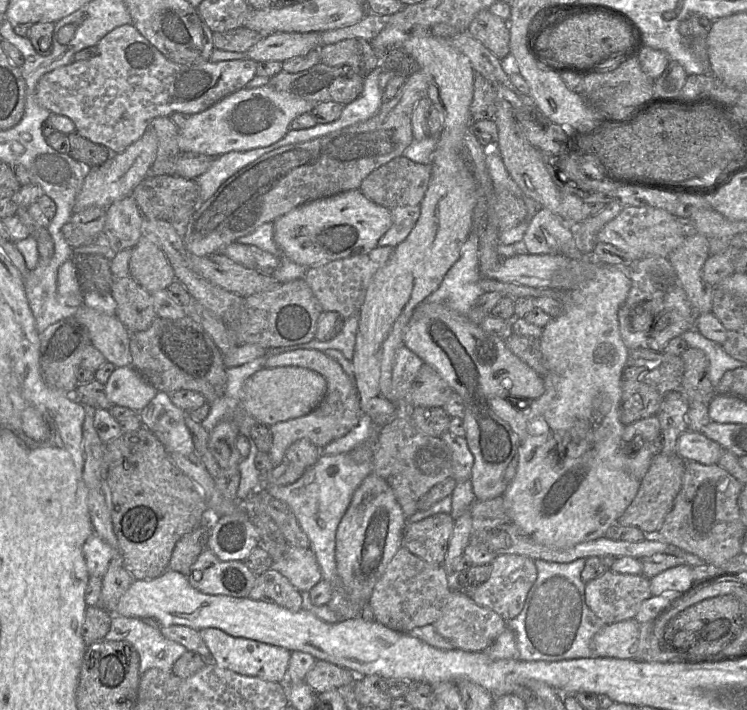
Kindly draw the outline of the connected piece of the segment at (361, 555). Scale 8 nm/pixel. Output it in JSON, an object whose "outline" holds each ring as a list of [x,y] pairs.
{"outline":[[[374,472],[353,493],[336,531],[335,560],[347,599],[361,607],[368,603],[373,588],[388,563],[402,546],[406,518],[389,484]]]}

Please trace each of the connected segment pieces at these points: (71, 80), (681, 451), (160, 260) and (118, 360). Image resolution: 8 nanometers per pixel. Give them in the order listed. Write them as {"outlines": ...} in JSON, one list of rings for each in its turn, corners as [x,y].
{"outlines":[[[[132,24],[114,28],[97,43],[96,48],[97,53],[92,58],[74,61],[44,74],[37,83],[35,95],[39,106],[52,114],[68,117],[73,121],[78,134],[105,146],[112,154],[123,152],[140,139],[152,119],[170,117],[175,112],[185,115],[202,112],[244,88],[256,76],[257,62],[250,59],[216,63],[207,61],[195,65],[176,64],[165,58]]],[[[687,430],[676,443],[676,454],[685,461],[691,460],[703,465],[717,464],[725,449],[701,432]]],[[[143,234],[131,249],[129,274],[149,293],[168,289],[176,280],[165,253]]],[[[81,305],[74,317],[88,329],[91,344],[116,367],[131,366],[130,332],[117,315]]]]}

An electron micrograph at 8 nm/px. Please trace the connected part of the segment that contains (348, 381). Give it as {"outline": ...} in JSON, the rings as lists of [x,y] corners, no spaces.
{"outline":[[[315,349],[296,350],[272,356],[265,363],[265,368],[279,366],[298,366],[321,374],[327,382],[327,391],[320,404],[312,412],[269,426],[273,442],[268,454],[274,467],[283,461],[287,448],[295,441],[307,439],[321,449],[349,433],[358,424],[363,413],[354,380],[345,373],[335,359],[327,356],[325,352]]]}

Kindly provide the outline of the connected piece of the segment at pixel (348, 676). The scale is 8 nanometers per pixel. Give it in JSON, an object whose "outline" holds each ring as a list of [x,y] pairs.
{"outline":[[[316,660],[314,666],[306,674],[304,682],[314,692],[321,693],[330,689],[338,689],[351,683],[356,677],[352,671],[324,660]]]}

